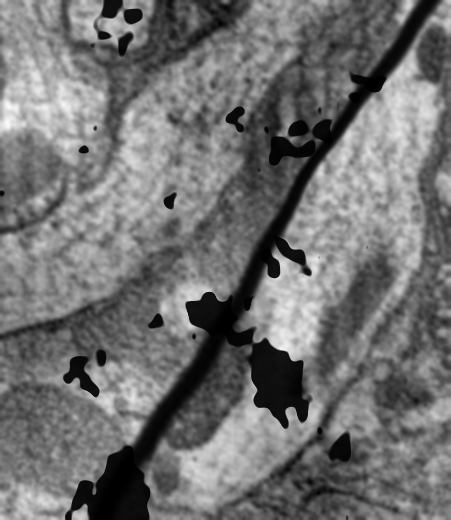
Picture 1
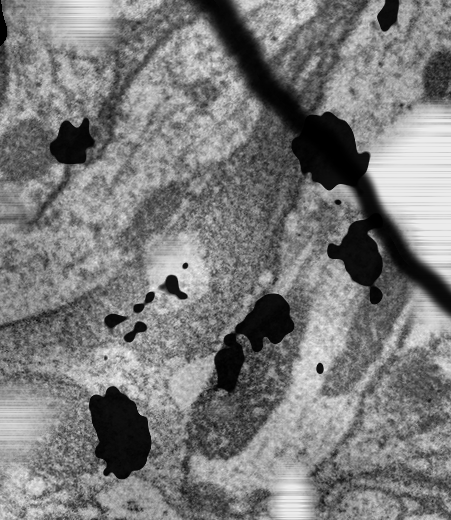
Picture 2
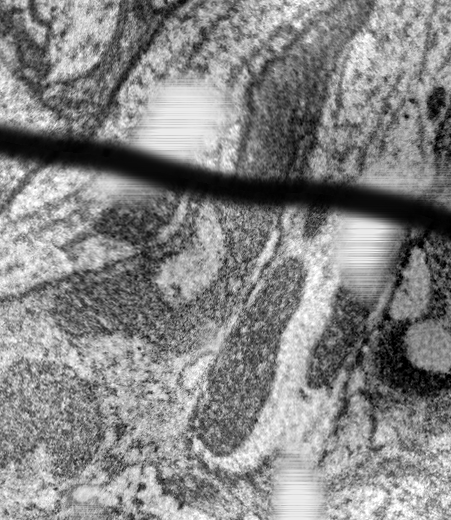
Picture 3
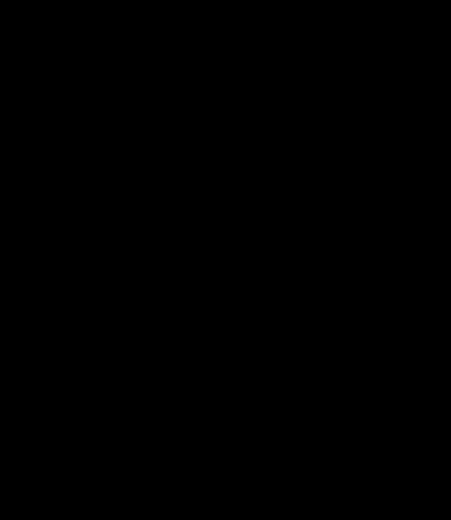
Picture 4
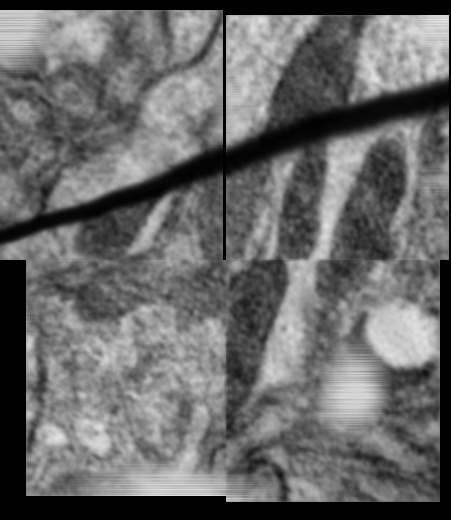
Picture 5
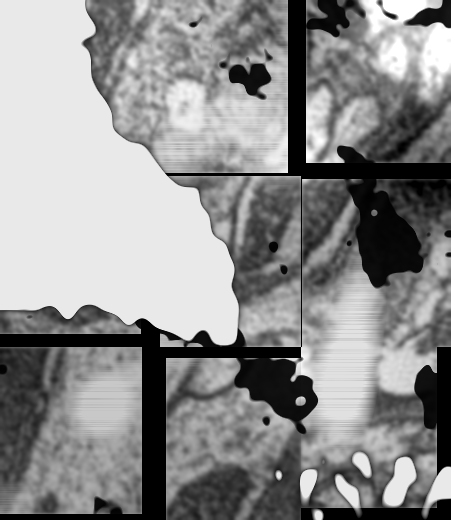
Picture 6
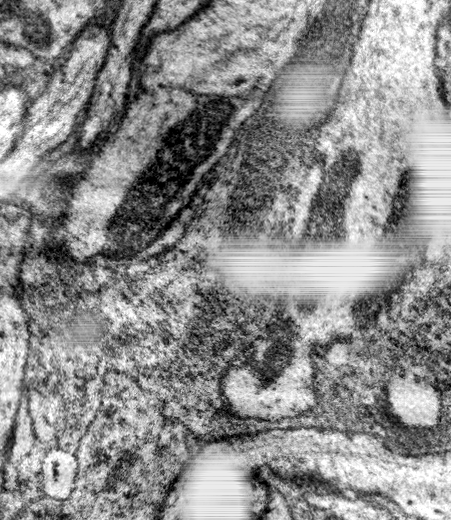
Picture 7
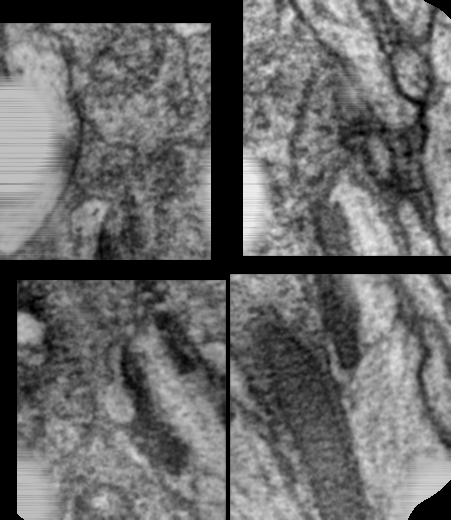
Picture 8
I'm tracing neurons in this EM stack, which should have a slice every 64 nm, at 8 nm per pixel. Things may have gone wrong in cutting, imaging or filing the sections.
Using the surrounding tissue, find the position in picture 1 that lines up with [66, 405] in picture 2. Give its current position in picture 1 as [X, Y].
[78, 420]

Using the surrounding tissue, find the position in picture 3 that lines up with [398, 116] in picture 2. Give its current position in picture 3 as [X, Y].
[397, 134]

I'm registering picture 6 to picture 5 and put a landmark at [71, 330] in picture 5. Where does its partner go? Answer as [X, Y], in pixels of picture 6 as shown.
[33, 327]

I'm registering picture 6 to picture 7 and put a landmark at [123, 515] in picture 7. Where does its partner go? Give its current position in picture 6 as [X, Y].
[253, 168]

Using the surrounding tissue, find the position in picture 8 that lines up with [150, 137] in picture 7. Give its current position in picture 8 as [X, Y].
[368, 297]

